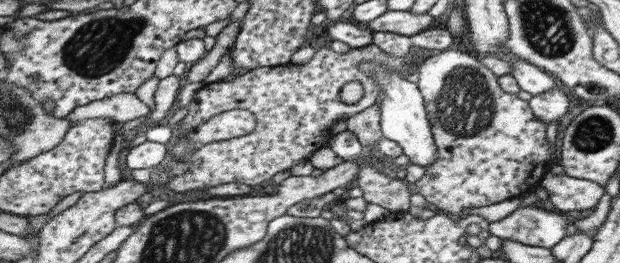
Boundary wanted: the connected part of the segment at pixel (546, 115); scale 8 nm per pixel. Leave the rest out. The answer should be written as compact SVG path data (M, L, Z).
M557 87L542 91L527 100L533 115L541 120L545 126L550 121L557 121L566 112L568 102L566 92Z

